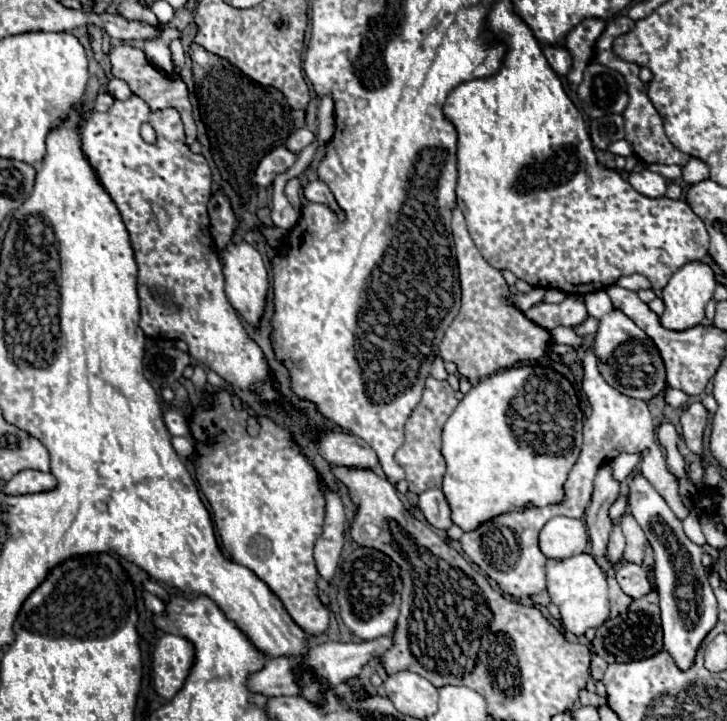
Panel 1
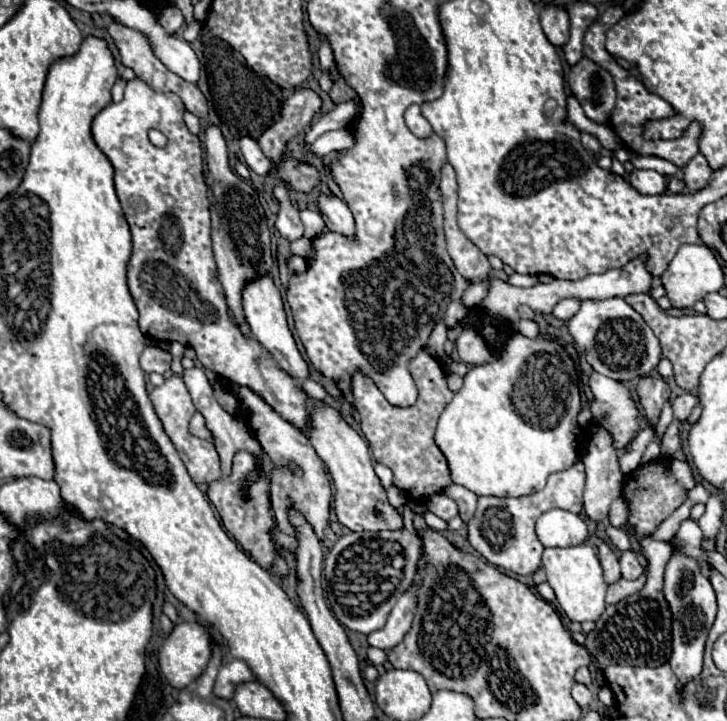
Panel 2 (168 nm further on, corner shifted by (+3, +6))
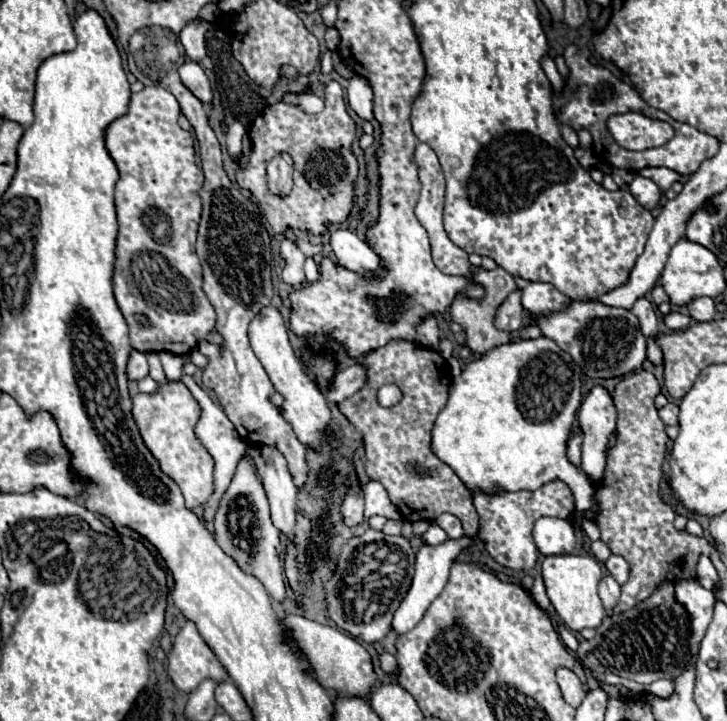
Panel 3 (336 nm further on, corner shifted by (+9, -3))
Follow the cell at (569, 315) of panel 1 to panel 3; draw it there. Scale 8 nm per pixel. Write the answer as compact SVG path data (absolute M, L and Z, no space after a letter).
M516 289L514 293L510 293L502 305L498 307L496 315L494 315L494 327L500 329L500 331L518 331L520 325L522 325L522 315L524 315L524 309L520 305L520 297L522 297L522 291Z

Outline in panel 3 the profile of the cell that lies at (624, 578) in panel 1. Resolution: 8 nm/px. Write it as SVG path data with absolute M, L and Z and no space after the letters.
M610 555L604 565L606 565L608 573L610 573L620 585L624 585L624 581L628 579L628 573L630 573L630 567L628 567L626 559L620 557L620 555Z

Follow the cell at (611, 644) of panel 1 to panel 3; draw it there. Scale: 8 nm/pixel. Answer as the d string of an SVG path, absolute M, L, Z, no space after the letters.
M664 583L660 589L636 605L630 611L614 613L602 621L598 635L590 641L582 641L576 649L576 655L584 667L596 675L616 673L620 677L654 683L658 679L674 681L690 661L690 615L682 603L674 597L674 585Z

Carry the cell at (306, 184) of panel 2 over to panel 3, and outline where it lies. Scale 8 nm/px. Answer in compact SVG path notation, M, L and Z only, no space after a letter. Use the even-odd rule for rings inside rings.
M338 83L328 85L324 111L304 115L292 105L274 103L256 117L248 135L252 141L250 161L246 169L236 171L236 181L258 199L274 233L284 235L286 229L298 229L312 235L326 235L330 225L340 225L350 217L360 167L352 153L356 123L346 111ZM282 151L288 151L294 159L294 189L288 197L272 197L266 189L266 163Z

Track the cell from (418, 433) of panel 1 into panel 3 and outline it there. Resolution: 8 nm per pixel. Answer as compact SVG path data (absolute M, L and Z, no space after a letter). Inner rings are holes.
M394 339L384 347L370 351L362 363L368 367L366 385L338 407L364 437L368 457L366 475L372 481L382 483L390 501L406 521L434 521L442 513L452 513L462 521L464 533L474 535L480 517L472 505L472 493L452 467L442 463L432 451L432 427L448 399L448 385L442 377L444 371L448 371L446 361L434 349L420 347L406 339ZM388 383L402 389L402 401L392 407L382 407L376 393L380 385Z

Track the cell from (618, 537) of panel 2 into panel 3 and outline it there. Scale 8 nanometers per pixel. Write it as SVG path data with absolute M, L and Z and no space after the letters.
M594 541L594 543L590 545L590 549L592 549L592 555L594 555L600 563L604 563L604 561L610 557L610 549L608 549L608 545L602 543L602 541Z

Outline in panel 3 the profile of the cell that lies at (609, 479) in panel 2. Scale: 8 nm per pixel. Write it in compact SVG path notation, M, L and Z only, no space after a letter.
M594 385L578 409L578 421L584 433L582 471L598 481L604 475L608 439L616 429L618 411L606 387Z

